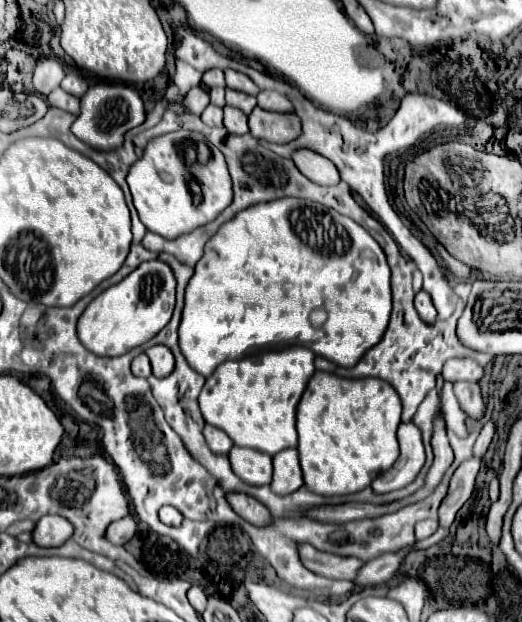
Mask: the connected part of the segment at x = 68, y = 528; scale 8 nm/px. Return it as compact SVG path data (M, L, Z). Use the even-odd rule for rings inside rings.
M43 516L33 530L33 540L39 546L61 546L71 536L73 526L61 516Z

